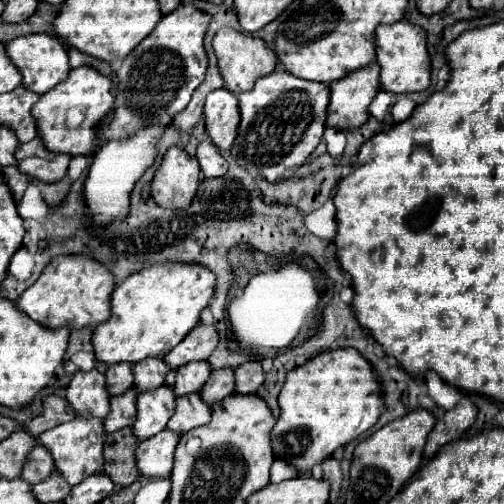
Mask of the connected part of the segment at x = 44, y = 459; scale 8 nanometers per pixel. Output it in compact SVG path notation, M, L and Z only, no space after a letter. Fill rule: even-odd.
M42 444L36 446L36 450L30 452L28 462L22 470L22 478L30 484L36 484L44 478L48 478L54 472L54 462L52 462L52 454L48 454L48 450L44 450Z

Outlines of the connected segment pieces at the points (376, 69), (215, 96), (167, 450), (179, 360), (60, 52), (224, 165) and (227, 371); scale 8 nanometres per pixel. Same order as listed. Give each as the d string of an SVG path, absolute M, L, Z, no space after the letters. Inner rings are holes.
M376 62L336 80L330 84L330 106L328 106L328 118L326 124L336 128L336 130L352 130L362 126L370 116L368 116L368 106L376 98L380 90L380 66Z
M226 88L210 92L204 106L204 118L212 142L220 150L230 150L238 136L238 124L240 124L238 96Z
M162 430L156 438L140 442L136 452L140 474L148 478L168 478L172 472L176 442L180 442L180 434L172 434L172 430Z
M198 324L186 334L186 338L164 356L164 360L176 368L194 360L208 360L220 342L220 334L214 324Z
M28 34L28 36L20 36L12 42L6 44L6 52L10 56L10 60L18 66L18 70L22 72L24 80L22 86L44 94L48 90L52 90L52 86L58 86L58 82L64 82L64 76L70 74L70 64L68 64L68 54L66 54L66 46L60 38L56 38L54 34Z
M200 142L196 148L196 160L200 164L200 170L206 178L216 178L224 176L228 170L228 162L220 156L220 150L212 142Z
M218 368L212 370L210 380L202 386L200 394L204 398L204 402L214 404L218 400L224 400L226 396L232 394L232 386L234 386L234 368Z

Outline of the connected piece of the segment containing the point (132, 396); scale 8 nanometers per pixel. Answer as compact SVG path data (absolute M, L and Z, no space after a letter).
M128 390L110 400L110 414L104 418L104 428L108 432L116 432L120 428L132 426L132 418L136 418L136 390Z

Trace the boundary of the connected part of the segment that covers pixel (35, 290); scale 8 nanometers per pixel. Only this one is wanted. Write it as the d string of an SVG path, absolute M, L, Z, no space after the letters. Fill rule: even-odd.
M60 254L52 258L38 280L18 298L16 304L32 320L48 328L94 328L110 318L110 298L114 288L114 274L108 274L108 268L100 266L94 258L88 258L86 254Z

